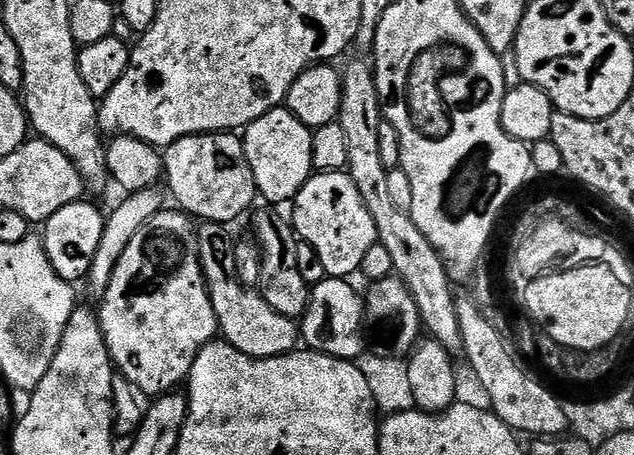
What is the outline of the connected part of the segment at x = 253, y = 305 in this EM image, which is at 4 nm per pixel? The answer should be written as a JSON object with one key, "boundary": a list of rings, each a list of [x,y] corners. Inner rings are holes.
{"boundary":[[[203,223],[198,228],[198,249],[202,259],[204,278],[208,294],[212,298],[212,310],[216,310],[218,330],[221,339],[231,344],[240,354],[248,354],[257,360],[276,358],[295,351],[300,344],[300,328],[295,321],[276,314],[268,306],[261,291],[240,282],[236,270],[235,237],[230,237],[231,229],[224,224]]]}

